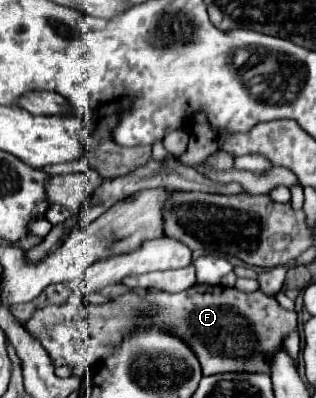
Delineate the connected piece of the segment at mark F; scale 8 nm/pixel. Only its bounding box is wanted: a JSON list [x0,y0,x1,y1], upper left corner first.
[26,284,296,376]

